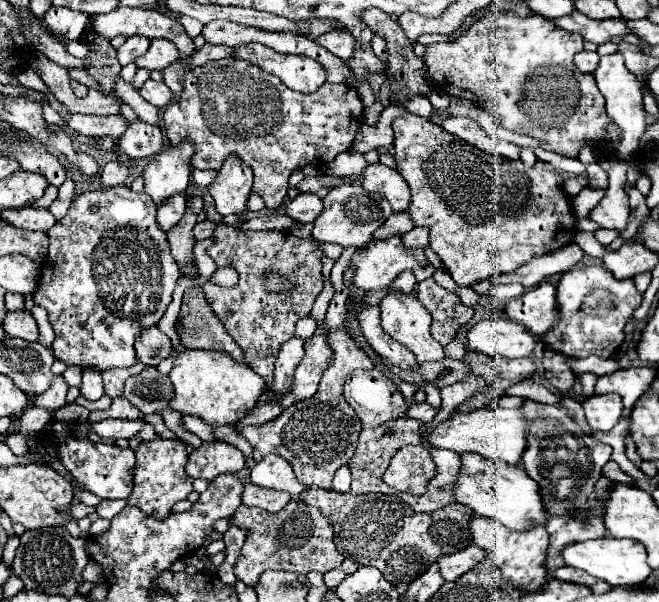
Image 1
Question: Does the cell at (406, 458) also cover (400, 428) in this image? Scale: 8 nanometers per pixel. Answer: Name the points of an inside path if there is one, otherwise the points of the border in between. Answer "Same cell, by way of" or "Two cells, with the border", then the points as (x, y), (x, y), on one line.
Two cells, with the border (398, 494), (394, 488), (389, 487), (383, 481), (384, 472), (388, 469), (390, 460), (402, 448), (421, 444), (422, 438)

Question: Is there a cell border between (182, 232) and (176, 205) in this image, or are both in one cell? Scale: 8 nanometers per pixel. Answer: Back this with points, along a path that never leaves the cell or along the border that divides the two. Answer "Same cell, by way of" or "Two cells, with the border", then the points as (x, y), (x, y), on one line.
Two cells, with the border (166, 233), (170, 228), (172, 228), (172, 226), (174, 226), (174, 224), (177, 224), (182, 219), (182, 216), (184, 216), (187, 209)

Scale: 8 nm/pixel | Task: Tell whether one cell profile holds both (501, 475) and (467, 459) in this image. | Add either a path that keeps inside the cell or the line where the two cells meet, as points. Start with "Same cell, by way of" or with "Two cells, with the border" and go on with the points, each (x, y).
Same cell, by way of (494, 477), (489, 469)

